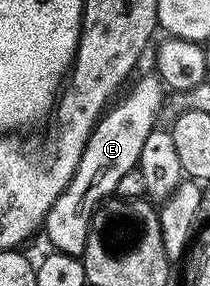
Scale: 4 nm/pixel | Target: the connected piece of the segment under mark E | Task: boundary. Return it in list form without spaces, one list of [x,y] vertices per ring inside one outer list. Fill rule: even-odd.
[[[144,76],[137,82],[136,88],[130,88],[127,89],[129,92],[125,100],[117,99],[97,120],[86,142],[86,150],[82,150],[78,170],[74,170],[74,178],[70,178],[66,190],[58,194],[54,206],[50,206],[46,214],[42,232],[43,235],[48,235],[51,247],[55,251],[83,257],[92,215],[103,201],[115,193],[118,182],[122,182],[122,174],[130,174],[139,165],[146,137],[157,127],[160,103],[166,95],[166,89],[160,83],[159,76]]]

